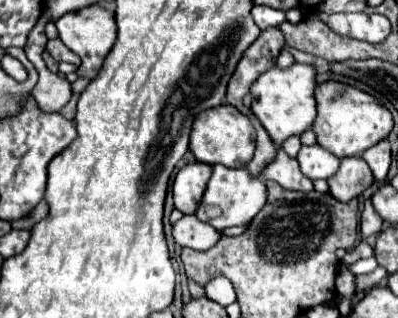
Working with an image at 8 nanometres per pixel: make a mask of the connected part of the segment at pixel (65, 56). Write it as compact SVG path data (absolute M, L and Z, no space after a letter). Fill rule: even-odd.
M55 38L55 40L49 40L47 42L47 50L49 50L49 54L57 60L57 62L71 62L71 64L75 64L75 66L79 66L79 58L77 58L77 54L73 54L67 46L63 46L63 42L59 40L59 38Z

